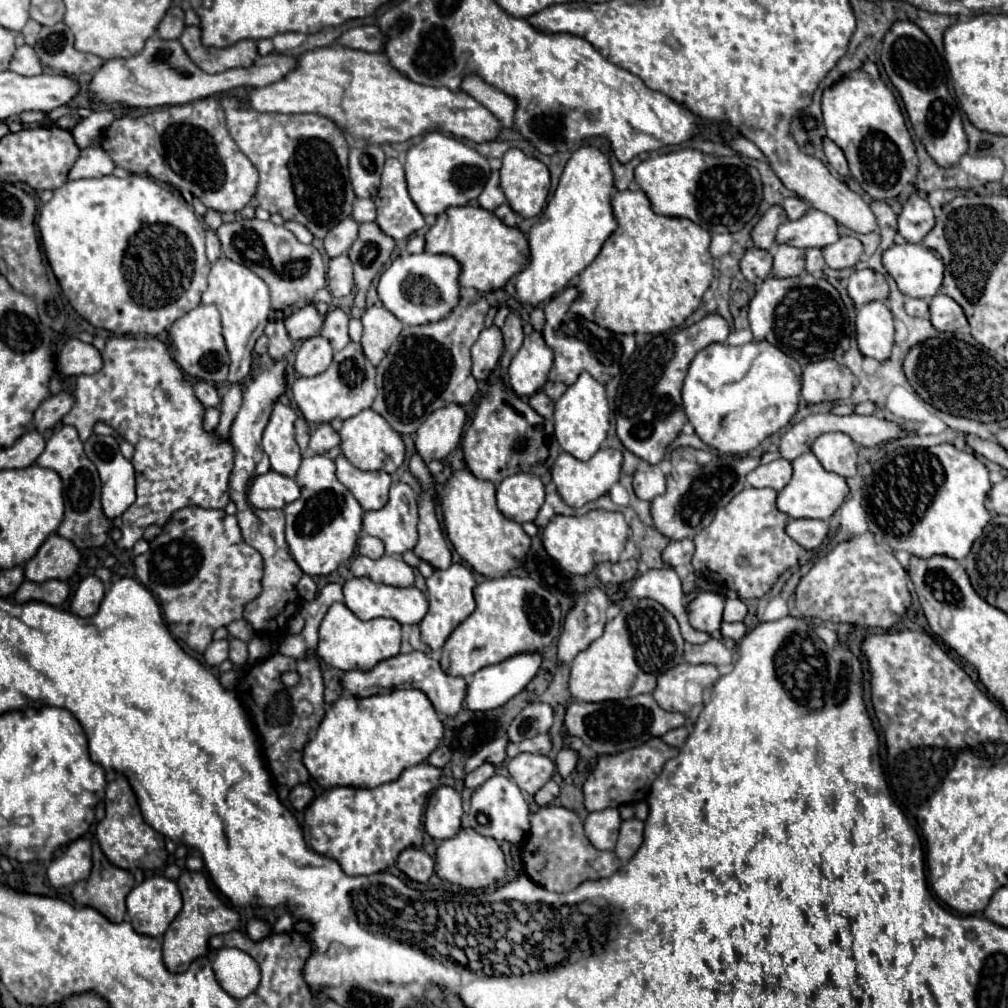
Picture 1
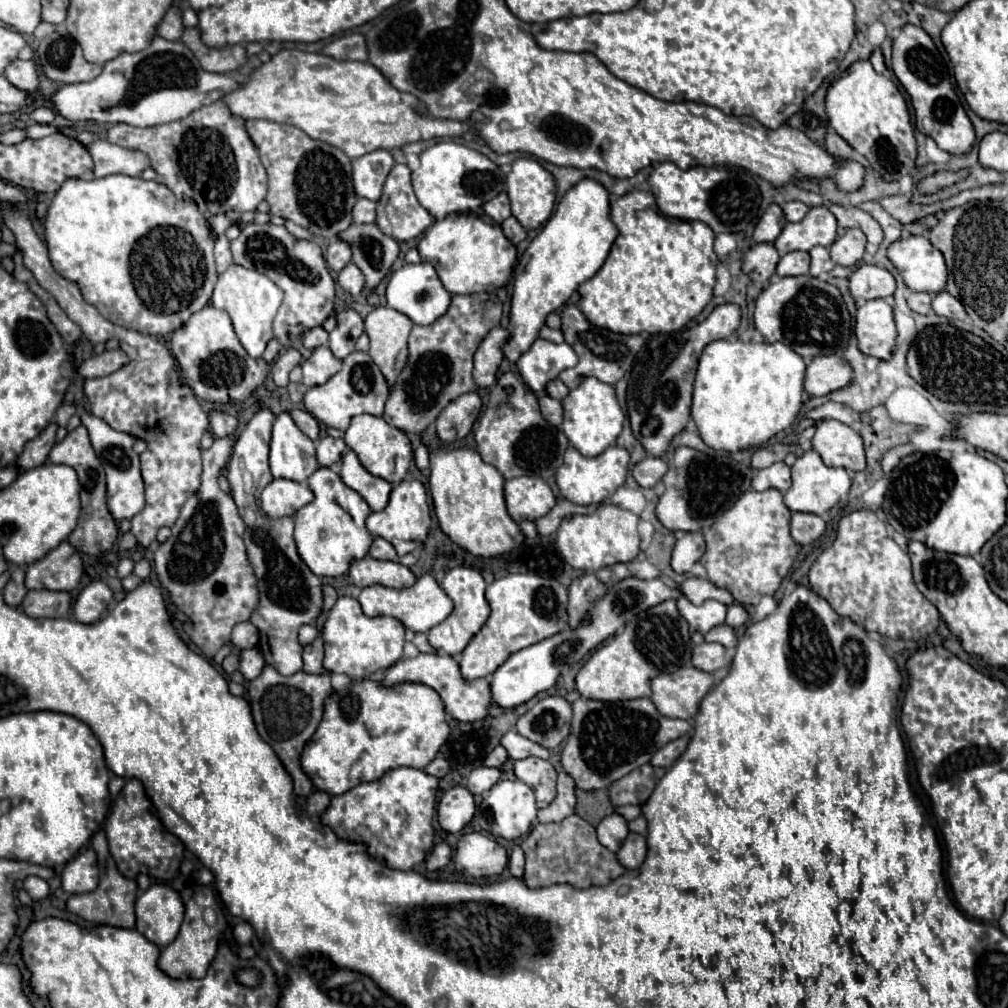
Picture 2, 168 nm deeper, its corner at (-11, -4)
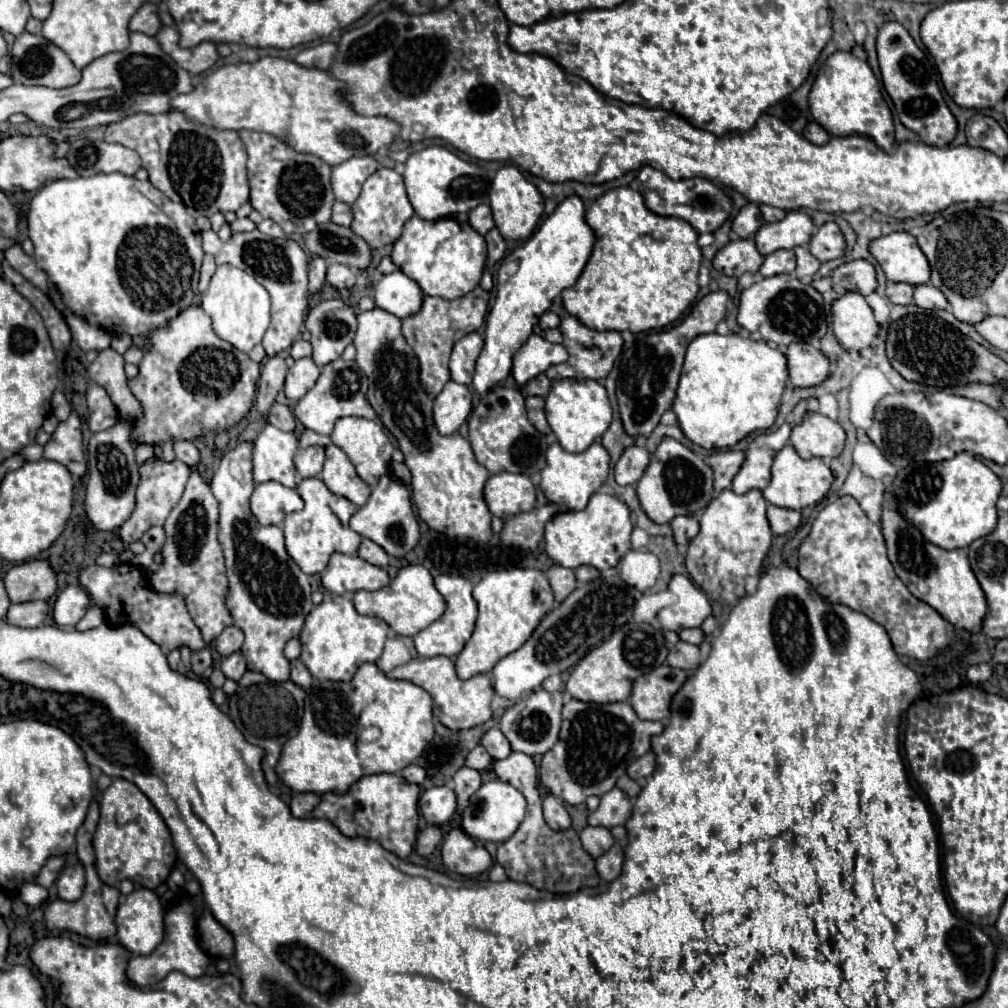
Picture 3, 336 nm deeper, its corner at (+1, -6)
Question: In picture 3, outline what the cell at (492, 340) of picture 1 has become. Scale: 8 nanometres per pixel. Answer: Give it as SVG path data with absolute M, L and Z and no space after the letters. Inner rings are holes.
M476 331L462 337L454 345L454 351L452 351L452 357L450 357L450 375L456 383L472 385L474 365L476 365L476 359L478 359L482 347L484 347L484 337Z

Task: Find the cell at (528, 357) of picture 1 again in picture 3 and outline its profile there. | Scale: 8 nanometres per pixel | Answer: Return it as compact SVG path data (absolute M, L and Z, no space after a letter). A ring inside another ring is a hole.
M530 335L526 345L514 355L512 377L520 387L524 387L530 379L544 373L552 365L560 365L568 359L566 349L562 345L548 343L540 335Z

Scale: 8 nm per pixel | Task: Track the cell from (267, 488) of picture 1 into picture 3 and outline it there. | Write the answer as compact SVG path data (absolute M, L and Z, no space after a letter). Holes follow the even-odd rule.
M266 481L254 487L250 507L258 523L280 525L288 513L300 511L304 507L304 501L296 493L296 489L288 489L282 483Z

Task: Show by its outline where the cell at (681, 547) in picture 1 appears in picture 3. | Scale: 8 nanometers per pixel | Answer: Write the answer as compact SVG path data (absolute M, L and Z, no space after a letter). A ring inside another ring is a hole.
M690 515L690 517L678 517L678 519L674 519L672 523L672 531L674 531L674 541L676 541L676 545L680 547L680 549L686 549L688 547L688 543L690 543L690 539L694 539L694 535L698 533L698 529L700 529L700 525L698 525L698 519L694 517L694 515Z

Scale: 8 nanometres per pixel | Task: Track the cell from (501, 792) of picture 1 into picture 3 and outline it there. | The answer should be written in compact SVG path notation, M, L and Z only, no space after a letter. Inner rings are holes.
M500 779L496 781L488 781L484 783L472 797L470 797L470 805L466 807L466 811L462 813L462 827L468 835L480 839L480 841L496 841L502 843L506 841L522 823L526 813L526 799L524 795L512 787L510 783L504 783Z

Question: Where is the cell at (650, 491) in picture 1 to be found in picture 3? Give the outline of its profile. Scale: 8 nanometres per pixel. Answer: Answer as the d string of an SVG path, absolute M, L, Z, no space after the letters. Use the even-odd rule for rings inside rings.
M640 445L628 447L614 467L616 483L618 485L638 483L638 479L644 475L648 465L650 465L650 453L644 447L640 447Z

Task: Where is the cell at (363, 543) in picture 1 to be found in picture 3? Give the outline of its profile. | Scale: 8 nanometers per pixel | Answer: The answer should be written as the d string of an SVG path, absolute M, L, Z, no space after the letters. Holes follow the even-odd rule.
M362 539L360 547L358 547L358 557L362 557L364 561L368 561L372 565L378 565L378 567L388 567L388 561L390 561L388 553L370 539Z

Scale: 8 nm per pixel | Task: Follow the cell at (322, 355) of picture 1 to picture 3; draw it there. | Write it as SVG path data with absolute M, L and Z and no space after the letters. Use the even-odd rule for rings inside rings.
M312 357L298 359L286 375L286 387L284 393L290 401L298 401L302 395L306 395L308 389L314 387L316 379L320 375L320 367L312 361Z

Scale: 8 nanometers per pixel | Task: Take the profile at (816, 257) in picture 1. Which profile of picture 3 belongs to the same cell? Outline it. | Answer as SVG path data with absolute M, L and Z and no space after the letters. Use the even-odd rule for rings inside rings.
M806 245L796 247L794 253L796 253L796 261L798 261L798 265L796 265L796 277L798 279L802 279L804 275L814 275L818 271L820 261L810 253L810 249Z

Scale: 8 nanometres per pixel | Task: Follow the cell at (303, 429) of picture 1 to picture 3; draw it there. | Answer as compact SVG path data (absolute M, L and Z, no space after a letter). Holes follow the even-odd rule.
M274 403L270 407L270 423L282 431L294 431L296 429L296 417L294 413L290 411L288 405L282 405L282 403Z

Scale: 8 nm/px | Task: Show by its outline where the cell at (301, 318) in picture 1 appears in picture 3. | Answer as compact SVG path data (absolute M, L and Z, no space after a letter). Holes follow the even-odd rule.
M304 339L294 341L292 347L290 347L290 355L292 355L292 359L310 357L310 355L312 355L312 345L310 345L310 341L304 341Z

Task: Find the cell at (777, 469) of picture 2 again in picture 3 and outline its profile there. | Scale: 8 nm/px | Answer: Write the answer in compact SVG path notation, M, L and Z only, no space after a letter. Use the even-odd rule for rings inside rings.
M784 423L776 431L758 435L750 443L746 451L746 463L742 465L732 483L734 493L746 493L750 489L766 489L770 485L774 457L788 443L790 431L792 431L790 423Z

